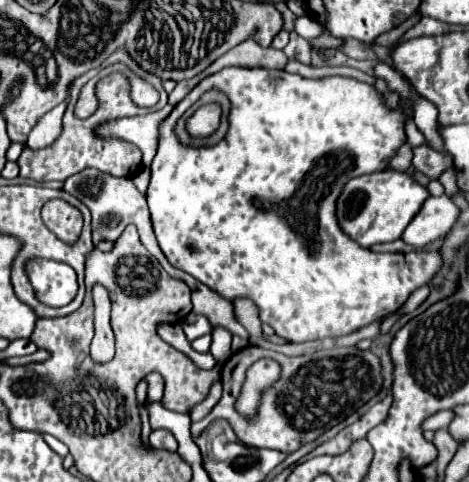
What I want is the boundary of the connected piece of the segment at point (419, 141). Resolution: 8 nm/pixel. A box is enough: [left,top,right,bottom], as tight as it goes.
[405,116,426,147]

